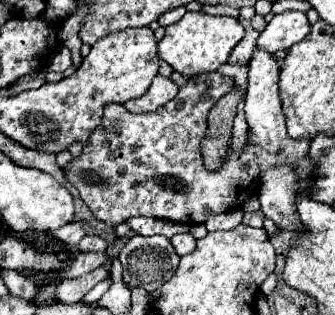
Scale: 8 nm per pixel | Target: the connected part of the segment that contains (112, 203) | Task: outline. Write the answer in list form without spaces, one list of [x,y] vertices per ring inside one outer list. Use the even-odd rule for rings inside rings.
[[[205,73],[191,77],[187,85],[179,89],[177,97],[169,101],[163,109],[159,109],[159,113],[135,115],[127,111],[123,105],[107,105],[103,113],[103,125],[95,129],[91,141],[83,147],[81,157],[73,159],[67,165],[65,177],[79,189],[81,199],[87,203],[93,215],[113,227],[137,215],[193,225],[193,223],[205,223],[211,215],[239,209],[255,195],[257,185],[261,185],[263,169],[277,165],[279,159],[249,139],[241,151],[233,149],[233,153],[229,153],[223,159],[223,165],[217,171],[205,169],[199,141],[203,139],[207,129],[207,113],[233,87],[235,87],[233,77],[223,77],[219,73]]]

